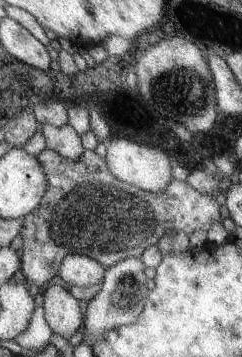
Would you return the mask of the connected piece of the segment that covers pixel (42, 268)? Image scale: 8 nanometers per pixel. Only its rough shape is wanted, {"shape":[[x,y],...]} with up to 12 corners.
{"shape":[[46,148],[42,206],[26,216],[28,284],[66,256],[108,270],[160,234],[220,222],[216,198],[174,180],[122,182],[106,158]]}

